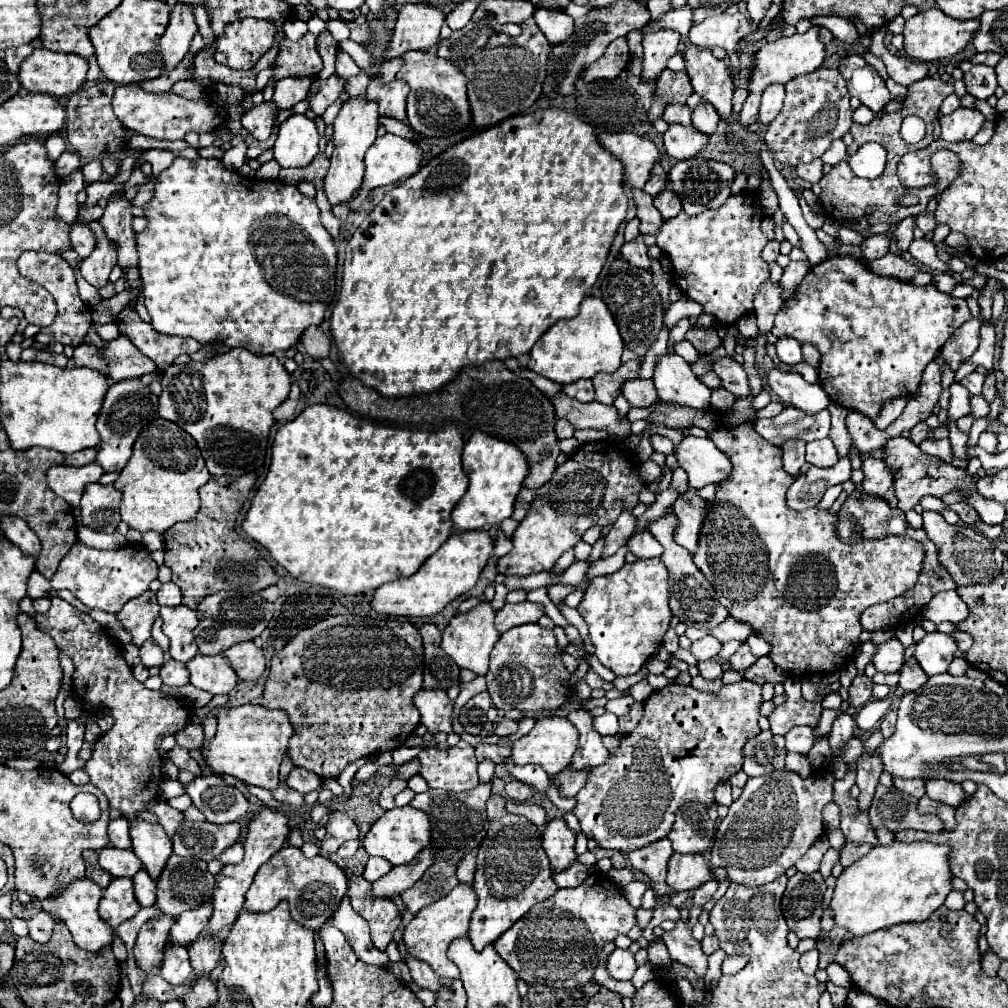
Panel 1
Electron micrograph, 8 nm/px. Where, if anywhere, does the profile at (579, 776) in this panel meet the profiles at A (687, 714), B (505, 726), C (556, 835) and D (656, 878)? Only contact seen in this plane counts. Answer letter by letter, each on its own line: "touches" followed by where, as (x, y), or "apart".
A: touches (585, 785)
B: apart
C: apart
D: apart

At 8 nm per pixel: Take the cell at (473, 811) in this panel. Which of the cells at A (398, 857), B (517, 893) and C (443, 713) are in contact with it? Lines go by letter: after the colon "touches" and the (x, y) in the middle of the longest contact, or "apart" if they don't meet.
A: touches (428, 819)
B: touches (486, 817)
C: apart

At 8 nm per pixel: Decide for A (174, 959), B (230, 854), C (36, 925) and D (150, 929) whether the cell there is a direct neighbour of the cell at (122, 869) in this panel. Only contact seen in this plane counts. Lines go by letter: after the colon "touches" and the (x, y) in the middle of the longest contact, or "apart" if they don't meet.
A: apart
B: apart
C: apart
D: apart

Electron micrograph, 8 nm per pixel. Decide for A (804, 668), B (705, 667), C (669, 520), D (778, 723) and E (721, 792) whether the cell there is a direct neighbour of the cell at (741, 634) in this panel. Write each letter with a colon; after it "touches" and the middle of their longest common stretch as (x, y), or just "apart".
A: touches (741, 621)
B: apart
C: touches (717, 624)
D: apart
E: apart

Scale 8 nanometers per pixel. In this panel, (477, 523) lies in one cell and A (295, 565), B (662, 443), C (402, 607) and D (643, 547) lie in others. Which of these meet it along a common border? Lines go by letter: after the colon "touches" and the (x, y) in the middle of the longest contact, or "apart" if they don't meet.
A: touches (466, 488)
B: apart
C: touches (469, 529)
D: apart

